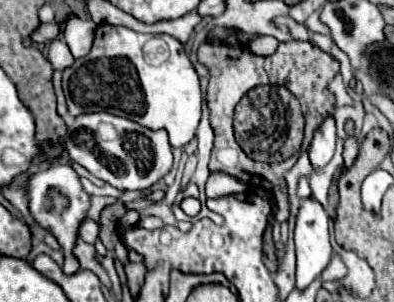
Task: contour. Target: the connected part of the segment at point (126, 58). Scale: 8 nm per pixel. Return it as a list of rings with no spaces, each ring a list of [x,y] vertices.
[[[98,25],[92,51],[62,71],[62,85],[72,115],[112,111],[152,131],[166,129],[172,147],[186,147],[202,117],[200,77],[184,45],[172,35],[144,35],[120,25]]]

